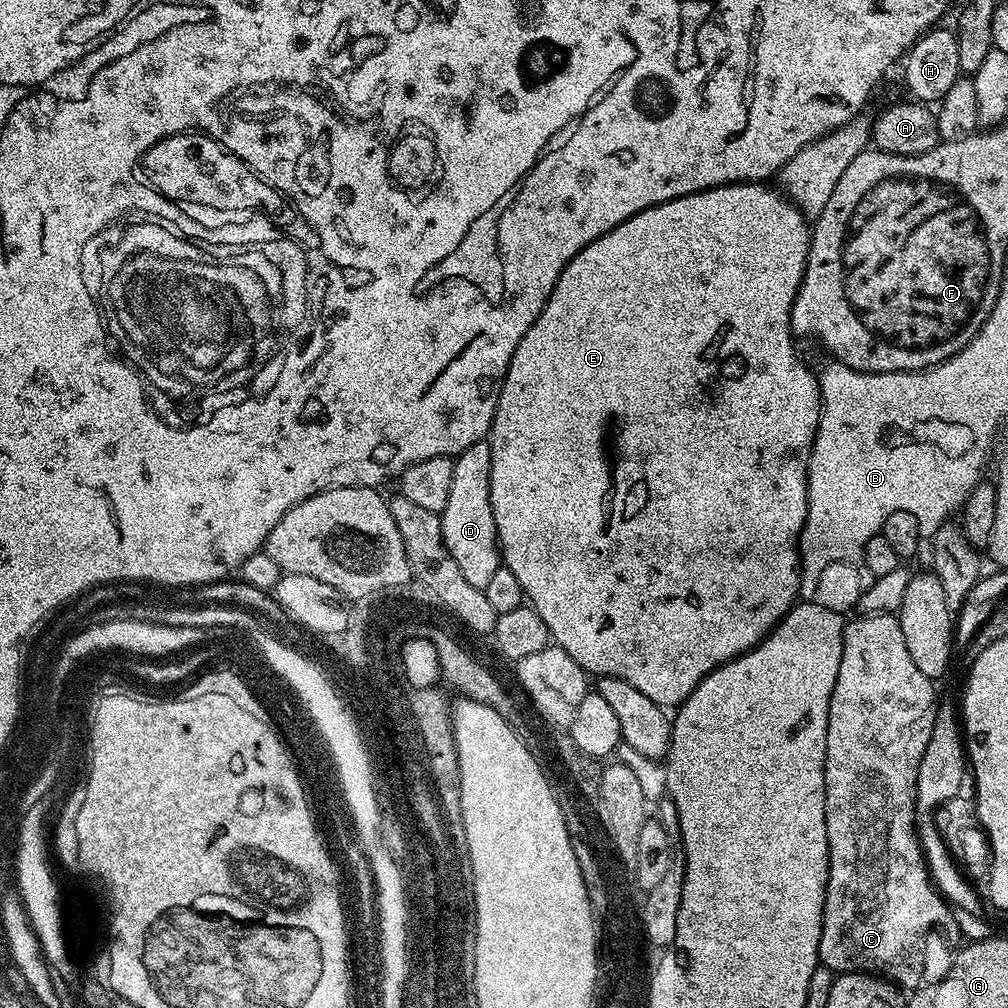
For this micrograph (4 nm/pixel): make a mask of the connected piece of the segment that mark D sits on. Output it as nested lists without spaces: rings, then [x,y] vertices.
[[[487,439],[466,446],[454,457],[454,478],[450,478],[450,498],[446,498],[446,510],[438,515],[442,526],[442,538],[450,558],[458,562],[458,570],[466,577],[470,586],[485,588],[490,583],[494,570],[502,566],[500,541],[496,539],[494,510],[490,502],[490,462],[492,446]]]

